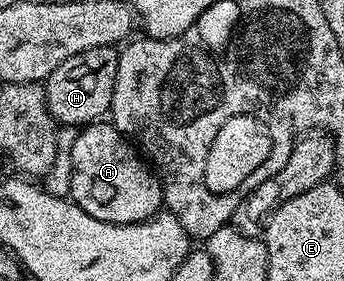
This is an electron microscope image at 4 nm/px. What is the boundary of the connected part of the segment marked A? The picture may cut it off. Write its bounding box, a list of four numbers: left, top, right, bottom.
[71,120,163,225]

